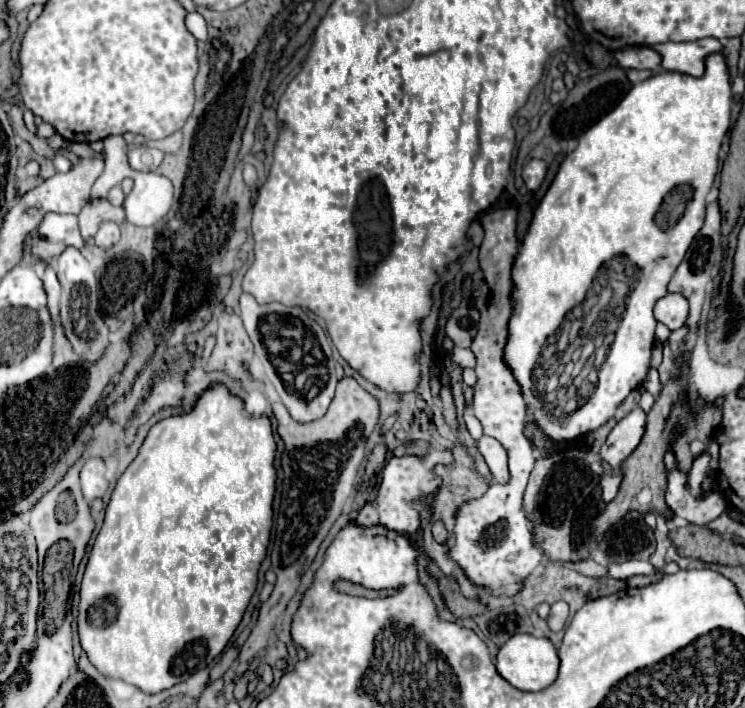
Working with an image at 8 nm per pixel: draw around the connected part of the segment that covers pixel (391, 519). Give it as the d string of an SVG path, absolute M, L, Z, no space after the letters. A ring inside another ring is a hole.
M432 450L423 457L423 462L417 462L417 458L413 458L413 456L409 456L409 458L393 456L381 472L381 486L379 486L379 492L377 492L377 498L375 498L381 524L389 530L411 536L419 528L419 512L417 512L417 508L413 508L413 502L421 500L427 494L431 494L441 482L433 474L433 466L439 464L452 466L453 462L454 458L450 451ZM425 474L429 474L429 476L423 478Z

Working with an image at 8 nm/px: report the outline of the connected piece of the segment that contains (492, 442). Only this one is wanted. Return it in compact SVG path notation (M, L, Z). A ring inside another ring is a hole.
M483 436L479 440L479 452L483 454L495 482L507 482L509 470L507 470L507 450L491 436Z

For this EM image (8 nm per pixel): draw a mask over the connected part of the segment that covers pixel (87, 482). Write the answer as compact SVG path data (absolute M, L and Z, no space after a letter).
M87 458L81 466L81 490L83 490L83 496L85 500L95 500L95 498L101 498L107 490L107 480L105 480L105 462L103 458Z

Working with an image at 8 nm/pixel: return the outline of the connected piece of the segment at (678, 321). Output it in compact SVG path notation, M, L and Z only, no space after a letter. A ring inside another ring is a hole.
M667 294L655 304L655 320L665 324L669 330L677 330L685 324L689 314L689 304L679 294Z

